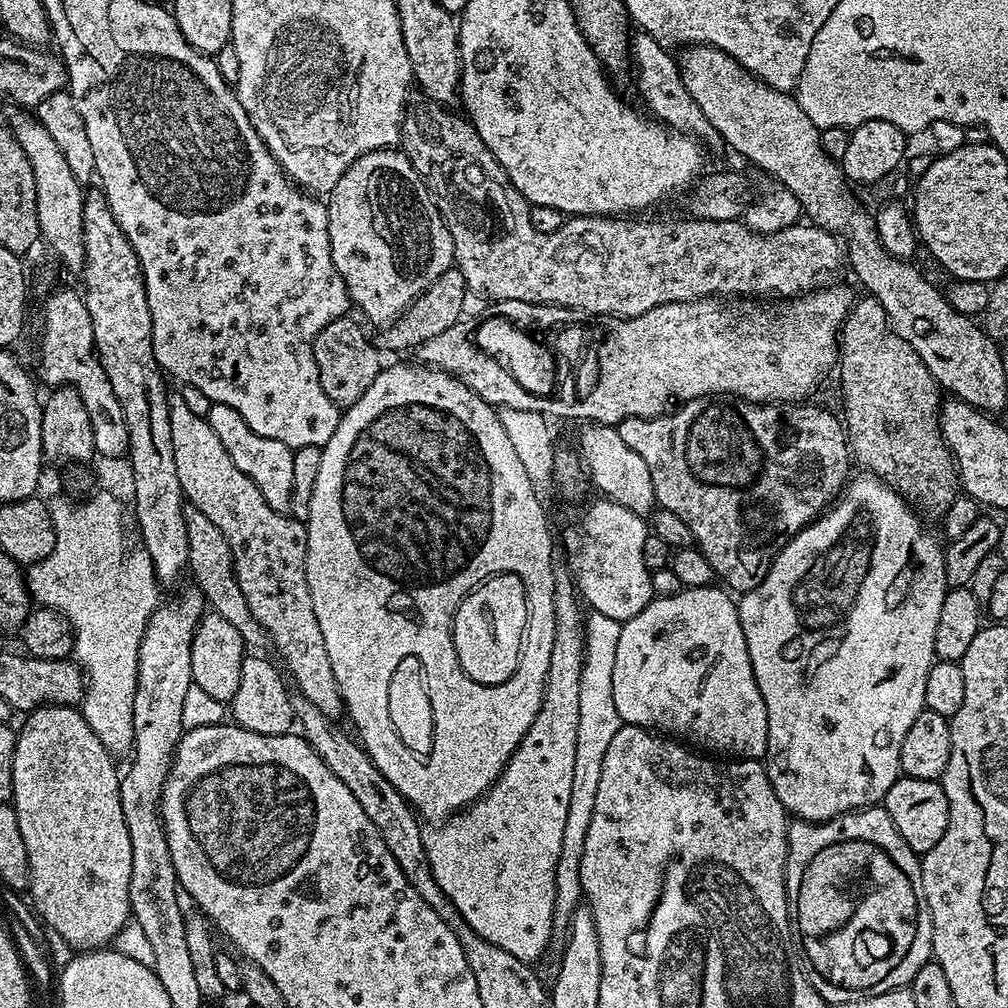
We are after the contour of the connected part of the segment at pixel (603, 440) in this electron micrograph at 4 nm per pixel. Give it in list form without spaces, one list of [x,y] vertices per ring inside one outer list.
[[[589,423],[580,440],[579,455],[582,457],[586,476],[592,479],[592,484],[597,488],[597,493],[603,494],[607,499],[626,506],[626,510],[634,510],[634,514],[647,517],[657,507],[656,495],[654,494],[654,482],[650,478],[650,469],[642,457],[618,434],[615,426],[606,424]]]

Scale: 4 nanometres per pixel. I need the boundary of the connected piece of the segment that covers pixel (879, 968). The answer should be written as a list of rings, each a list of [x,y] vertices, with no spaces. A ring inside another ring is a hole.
[[[883,806],[857,808],[850,812],[844,812],[841,816],[835,816],[832,820],[813,822],[796,818],[789,823],[788,857],[784,867],[788,915],[793,925],[798,929],[798,944],[802,949],[803,959],[806,961],[808,980],[814,986],[814,990],[818,990],[818,994],[823,998],[825,1005],[842,1006],[846,1002],[865,1000],[867,996],[877,996],[878,994],[907,989],[915,975],[918,974],[918,970],[933,959],[932,919],[930,918],[930,906],[926,902],[926,894],[922,890],[920,862],[921,857],[914,850],[910,850],[910,846],[906,846],[902,834],[898,834],[890,814]]]

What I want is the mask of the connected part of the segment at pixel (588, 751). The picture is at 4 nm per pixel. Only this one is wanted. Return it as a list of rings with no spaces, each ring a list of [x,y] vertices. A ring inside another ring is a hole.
[[[593,611],[585,619],[584,662],[579,680],[578,743],[574,745],[574,778],[570,785],[566,830],[562,833],[562,854],[558,856],[558,870],[554,876],[554,924],[560,930],[567,929],[574,910],[582,904],[582,850],[586,850],[586,834],[590,830],[590,818],[594,818],[594,801],[598,795],[598,782],[602,778],[602,758],[606,758],[610,741],[622,727],[613,694],[614,663],[621,626],[621,621]]]

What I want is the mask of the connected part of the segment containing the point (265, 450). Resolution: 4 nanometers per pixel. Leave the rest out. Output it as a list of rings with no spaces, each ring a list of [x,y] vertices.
[[[213,404],[206,419],[214,434],[218,434],[218,442],[226,446],[226,454],[234,458],[234,466],[238,466],[242,474],[246,474],[256,483],[258,490],[262,490],[262,498],[266,498],[266,502],[270,502],[274,510],[287,513],[294,486],[293,449],[274,438],[262,438],[262,434],[254,434],[254,430],[246,426],[246,418],[242,418],[238,410],[230,410],[230,406]]]

